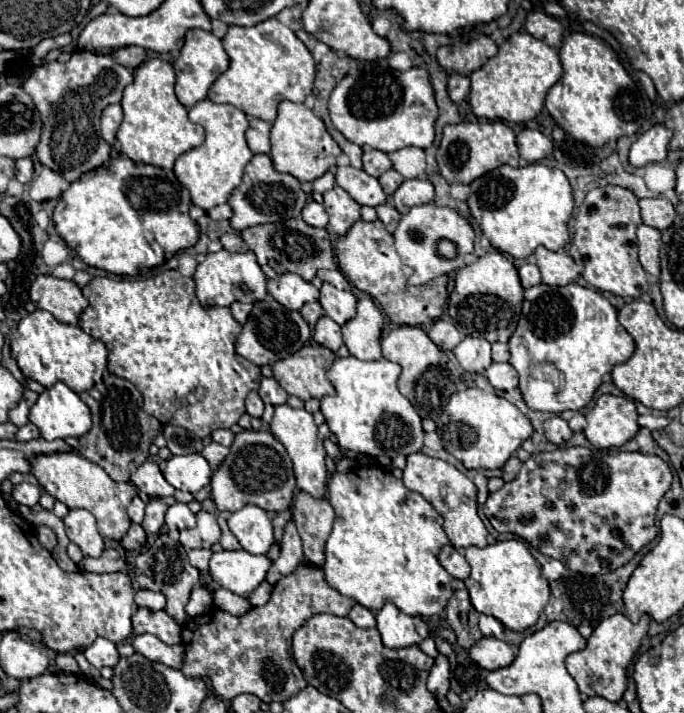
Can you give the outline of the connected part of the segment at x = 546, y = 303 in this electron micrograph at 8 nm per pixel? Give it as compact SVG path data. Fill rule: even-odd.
M541 283L525 289L523 313L515 333L509 339L509 351L509 363L518 372L518 388L525 403L535 411L561 413L567 409L583 409L593 399L603 375L609 373L613 365L625 363L633 355L635 341L617 321L617 309L599 291L591 287L581 287L577 283L569 283L565 287L549 287ZM533 365L545 365L543 377L531 377ZM553 369L561 371L563 383L559 387L549 379L553 375Z

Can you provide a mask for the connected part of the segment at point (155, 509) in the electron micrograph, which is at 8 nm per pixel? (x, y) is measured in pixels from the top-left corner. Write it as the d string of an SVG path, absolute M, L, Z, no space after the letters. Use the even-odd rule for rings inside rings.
M153 497L149 503L147 503L147 511L145 511L145 521L143 521L143 527L149 535L157 535L161 525L163 525L163 517L165 517L165 511L167 511L167 505L159 499L159 497Z

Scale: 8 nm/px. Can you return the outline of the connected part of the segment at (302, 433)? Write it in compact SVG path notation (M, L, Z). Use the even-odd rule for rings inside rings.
M279 405L275 407L275 415L271 421L271 433L277 437L277 441L287 449L291 461L293 461L293 471L295 471L295 481L297 487L311 497L325 497L327 493L327 469L325 469L325 449L323 441L317 437L317 425L313 423L313 415L307 413L305 409L293 409L289 405Z

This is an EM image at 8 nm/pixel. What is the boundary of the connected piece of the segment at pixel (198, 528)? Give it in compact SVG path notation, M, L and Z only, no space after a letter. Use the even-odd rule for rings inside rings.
M203 509L195 517L197 517L197 525L193 529L181 531L179 541L183 543L185 549L197 549L197 547L211 549L211 545L215 545L221 537L217 517L213 513L203 511Z

